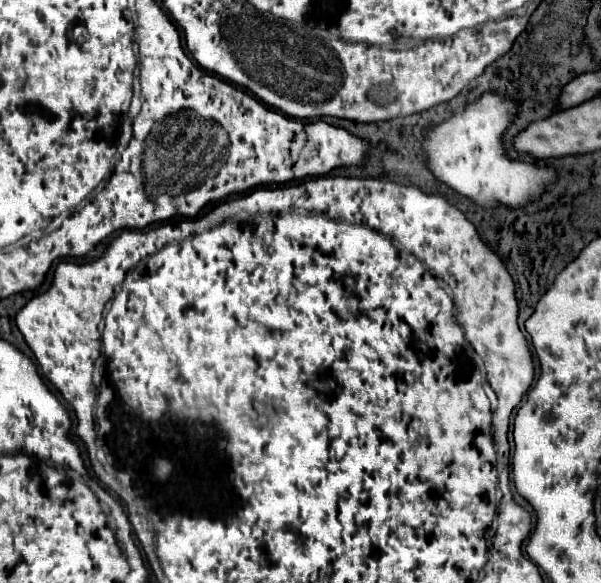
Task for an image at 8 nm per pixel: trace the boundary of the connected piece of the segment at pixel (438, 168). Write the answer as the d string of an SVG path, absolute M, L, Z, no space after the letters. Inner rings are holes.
M494 92L484 94L474 104L468 104L462 114L454 114L448 122L442 122L434 130L428 130L424 140L428 168L440 182L486 208L492 208L494 204L516 208L538 198L538 188L554 182L556 172L552 168L538 168L506 158L500 136L514 114L516 104L500 98Z

